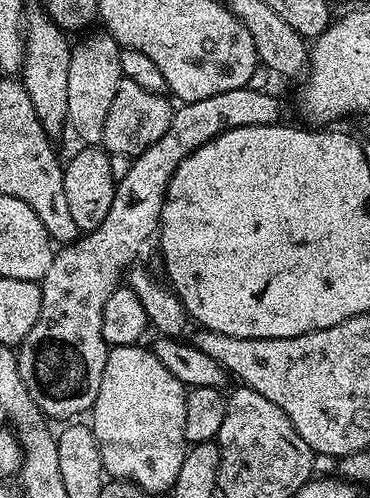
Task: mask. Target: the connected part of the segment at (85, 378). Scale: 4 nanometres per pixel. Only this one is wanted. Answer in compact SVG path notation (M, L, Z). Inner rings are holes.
M255 86L229 89L226 93L214 93L214 97L202 97L202 101L194 101L177 106L172 113L170 129L150 145L142 154L135 156L125 175L116 180L114 201L110 205L110 213L106 213L106 221L98 225L98 229L81 234L76 242L61 246L50 261L50 269L46 269L40 283L42 293L42 313L30 329L30 333L21 341L16 351L16 364L20 380L26 385L30 397L34 397L34 405L44 411L45 416L53 420L71 420L80 414L91 412L94 401L98 397L98 385L102 385L102 369L106 369L106 357L110 350L102 337L102 309L106 309L106 301L110 301L110 293L121 286L122 273L137 262L140 250L148 243L148 238L157 234L160 225L160 214L166 197L166 189L170 185L170 177L182 165L182 161L194 149L206 145L223 131L249 127L250 125L270 125L280 123L280 103L272 95L264 91L255 91Z

